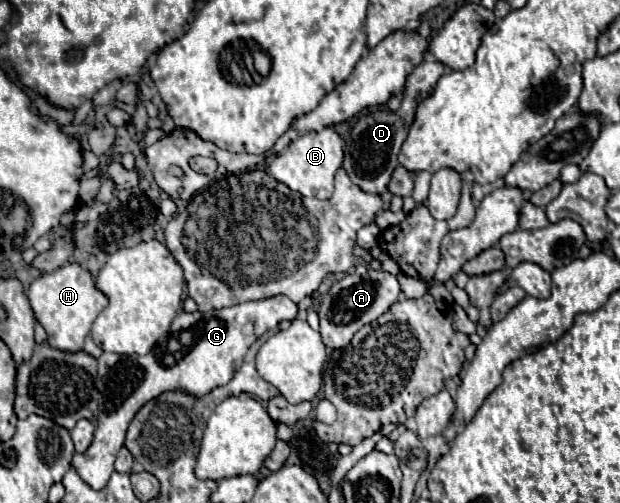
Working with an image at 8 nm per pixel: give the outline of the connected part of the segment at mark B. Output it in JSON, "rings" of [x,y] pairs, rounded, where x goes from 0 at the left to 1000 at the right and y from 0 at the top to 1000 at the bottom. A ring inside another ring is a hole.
{"rings":[[[527,250],[515,262],[495,262],[473,278],[460,294],[460,302],[447,306],[434,322],[431,346],[489,390],[527,398],[537,386],[537,350],[550,334],[550,326],[553,326],[553,278],[534,250]]]}

